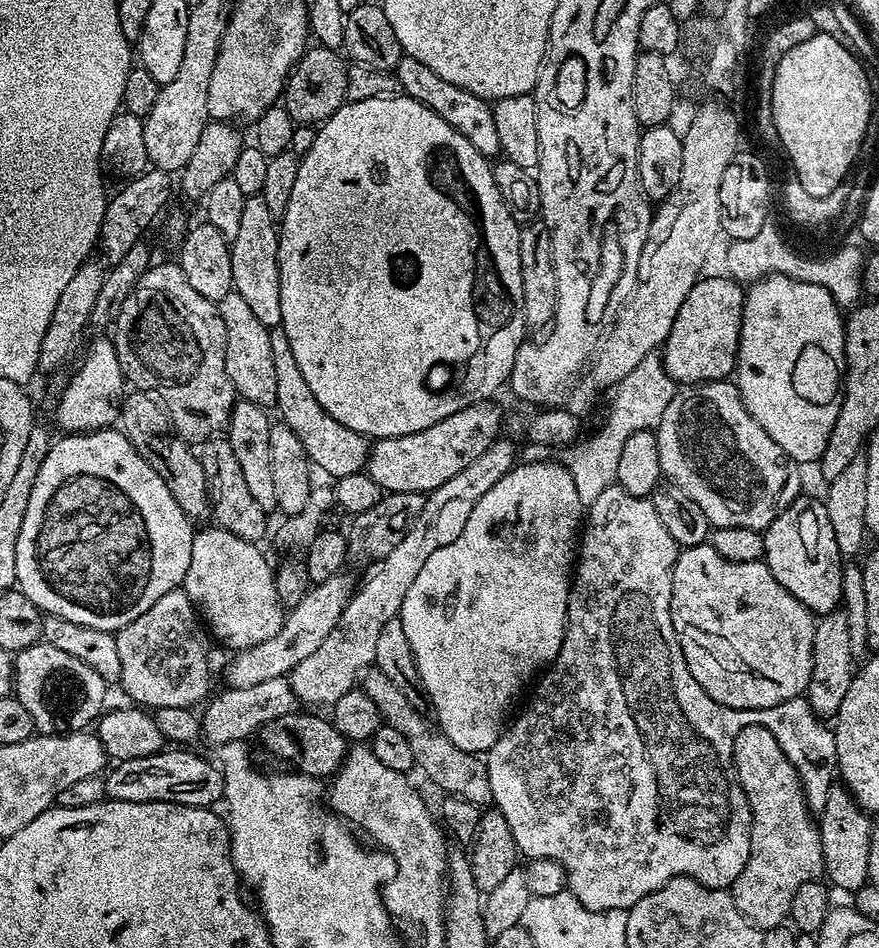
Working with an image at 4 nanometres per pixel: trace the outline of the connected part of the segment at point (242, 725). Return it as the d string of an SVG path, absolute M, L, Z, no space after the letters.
M282 676L258 682L253 686L241 688L228 686L223 690L225 692L218 693L217 691L207 701L208 709L202 712L202 736L205 741L208 739L212 746L219 746L234 740L247 741L248 736L255 737L265 725L295 711L298 704L291 681Z

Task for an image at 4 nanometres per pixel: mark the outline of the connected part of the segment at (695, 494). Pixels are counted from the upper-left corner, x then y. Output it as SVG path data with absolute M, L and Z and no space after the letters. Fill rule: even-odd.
M711 380L705 384L690 384L677 391L660 425L654 429L658 442L658 458L661 473L671 483L678 485L706 514L712 528L722 526L746 526L769 528L778 514L801 495L800 472L796 461L788 459L782 449L754 422L750 410L740 397L735 383L728 380Z

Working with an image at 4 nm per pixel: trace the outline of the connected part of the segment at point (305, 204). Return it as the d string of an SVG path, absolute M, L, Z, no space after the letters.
M403 94L394 98L366 98L365 100L348 100L336 111L329 120L316 129L314 144L309 152L299 157L298 174L294 183L294 190L291 191L289 205L282 219L278 224L280 233L280 293L282 294L282 322L280 327L286 330L286 338L290 338L290 350L294 350L294 358L298 361L298 366L302 369L302 374L306 377L306 386L314 390L314 398L342 426L350 426L350 430L358 430L363 436L369 438L383 438L386 436L405 436L414 434L418 430L426 430L426 426L434 426L434 422L442 422L442 418L450 418L450 414L458 414L471 404L478 404L492 398L492 395L500 387L509 383L514 358L518 354L521 344L525 343L526 325L524 323L524 307L522 306L522 270L520 269L520 255L518 254L518 242L520 241L521 225L516 223L516 219L510 214L498 186L494 182L492 164L489 157L478 154L458 130L454 130L434 110L422 106L422 102L411 100Z

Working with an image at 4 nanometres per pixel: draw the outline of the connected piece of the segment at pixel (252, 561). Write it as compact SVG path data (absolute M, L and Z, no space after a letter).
M219 526L211 527L193 535L190 566L182 591L196 605L203 623L217 641L220 639L231 650L258 646L258 642L266 642L266 638L278 634L286 615L278 598L273 565L268 565L253 541L238 538Z

